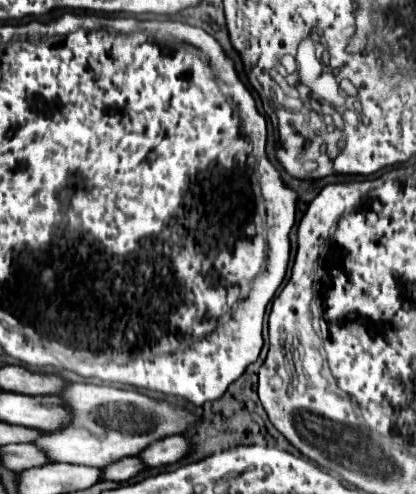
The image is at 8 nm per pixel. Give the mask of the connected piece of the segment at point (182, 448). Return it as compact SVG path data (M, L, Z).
M165 436L163 440L155 440L137 456L145 466L163 466L173 464L189 452L189 442L185 436Z

